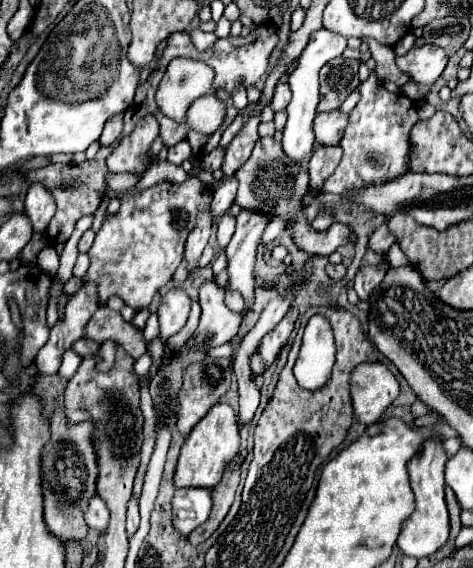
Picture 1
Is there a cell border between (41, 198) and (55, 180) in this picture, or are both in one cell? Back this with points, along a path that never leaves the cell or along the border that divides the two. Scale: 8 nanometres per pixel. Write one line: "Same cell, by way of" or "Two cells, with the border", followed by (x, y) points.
Two cells, with the border (30, 185), (35, 183), (45, 184), (46, 188), (54, 195), (57, 204), (56, 213), (54, 214), (52, 221), (48, 224), (48, 229), (45, 232)

